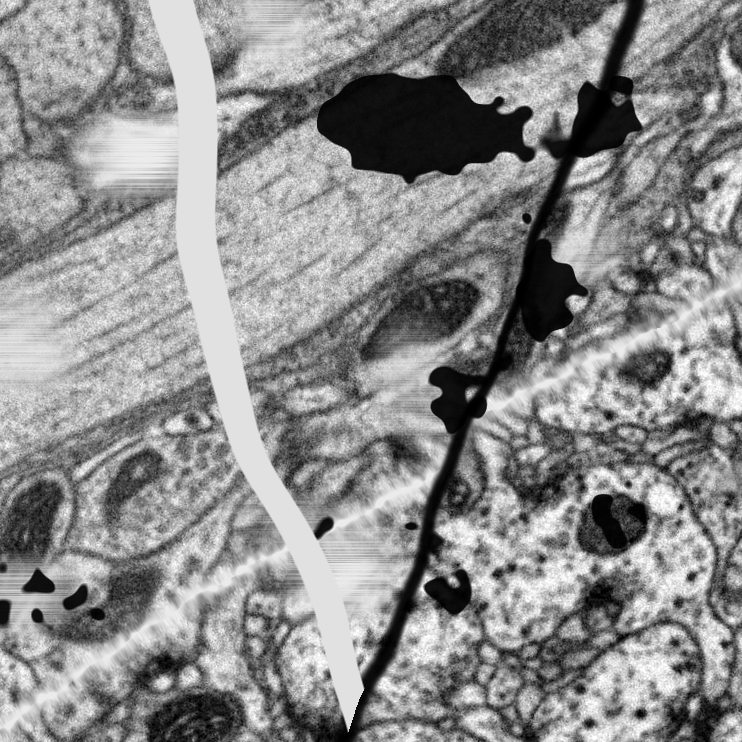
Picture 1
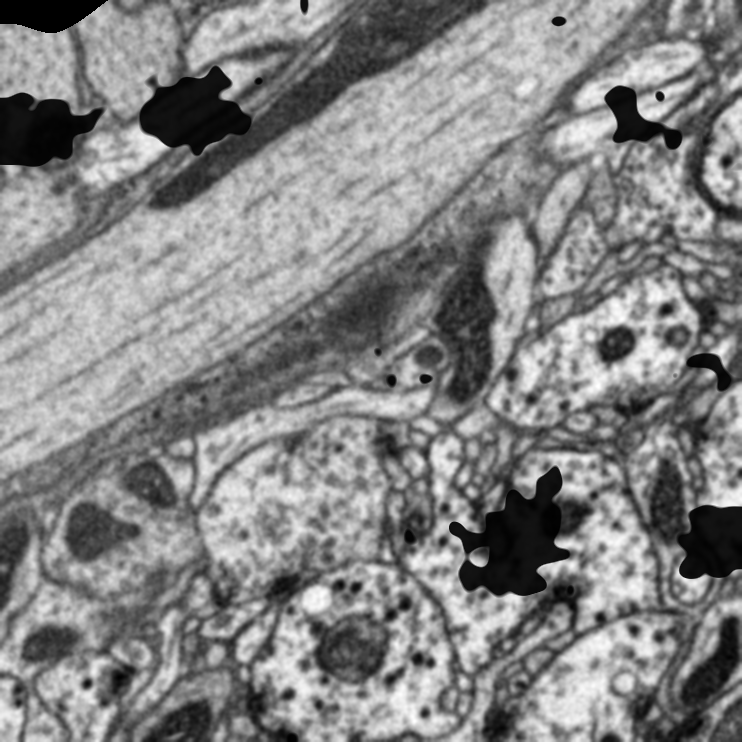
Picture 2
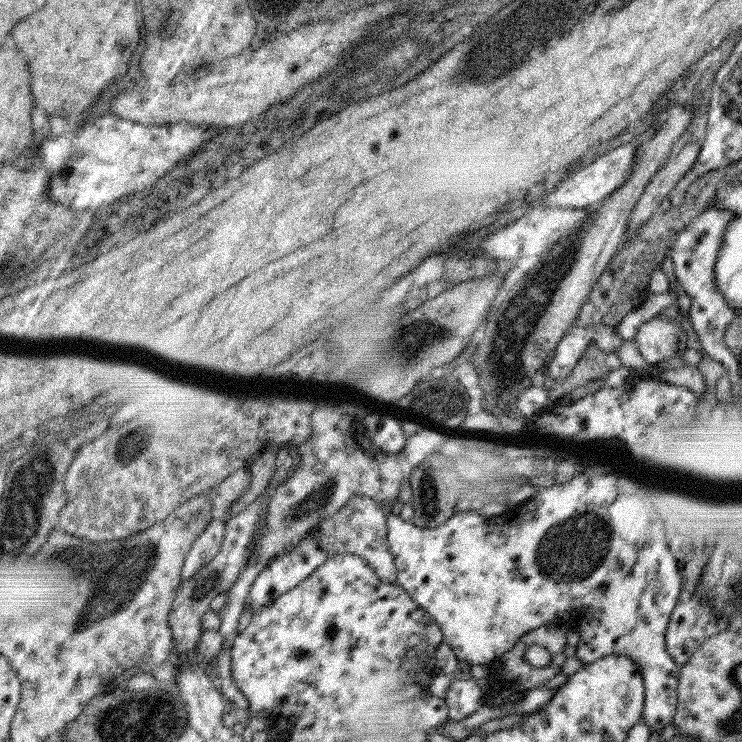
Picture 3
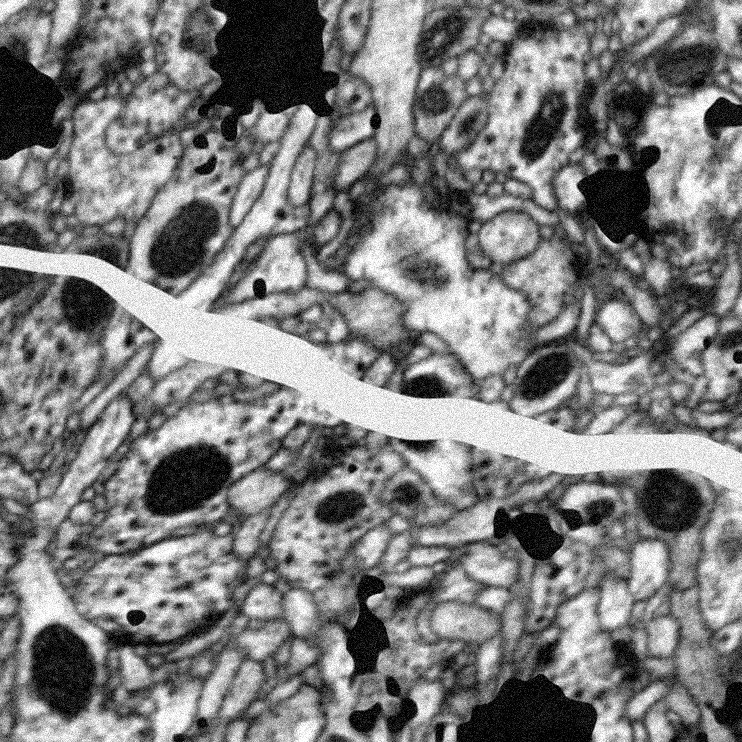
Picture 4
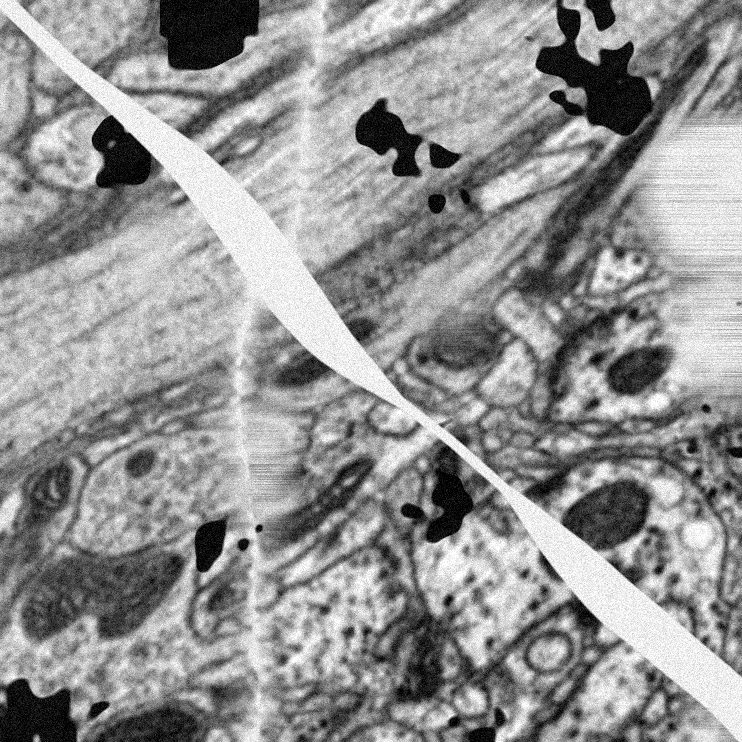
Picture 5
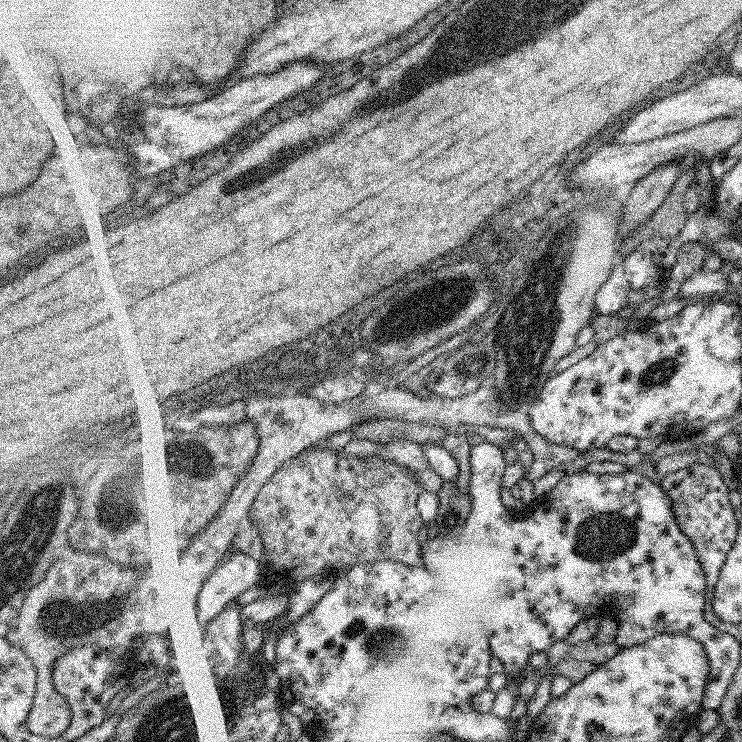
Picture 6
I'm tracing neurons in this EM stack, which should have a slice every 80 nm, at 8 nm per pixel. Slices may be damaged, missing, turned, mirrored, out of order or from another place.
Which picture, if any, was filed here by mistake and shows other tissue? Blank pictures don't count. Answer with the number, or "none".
4

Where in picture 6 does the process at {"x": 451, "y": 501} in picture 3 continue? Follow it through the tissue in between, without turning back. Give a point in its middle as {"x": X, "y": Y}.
{"x": 454, "y": 509}

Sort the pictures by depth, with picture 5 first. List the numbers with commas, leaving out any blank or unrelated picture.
5, 3, 1, 6, 2

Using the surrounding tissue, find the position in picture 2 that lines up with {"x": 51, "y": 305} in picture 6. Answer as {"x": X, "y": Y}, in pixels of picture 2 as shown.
{"x": 6, "y": 329}

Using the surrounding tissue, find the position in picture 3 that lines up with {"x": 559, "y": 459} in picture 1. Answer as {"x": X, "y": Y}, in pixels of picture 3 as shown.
{"x": 527, "y": 480}

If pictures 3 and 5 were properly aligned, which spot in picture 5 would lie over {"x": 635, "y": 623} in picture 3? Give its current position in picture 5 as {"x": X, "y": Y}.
{"x": 678, "y": 577}

